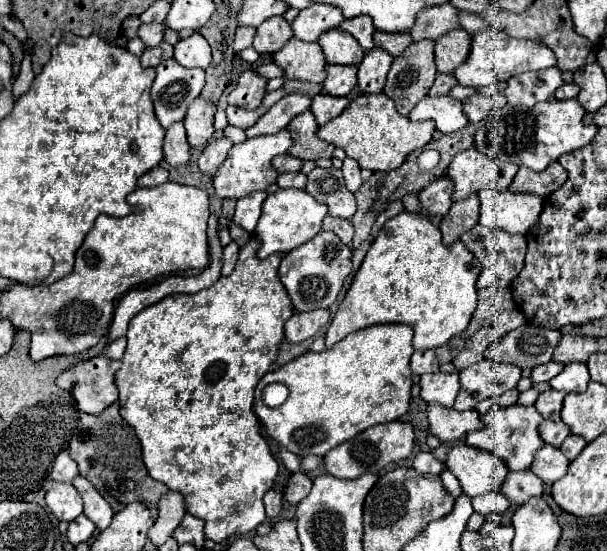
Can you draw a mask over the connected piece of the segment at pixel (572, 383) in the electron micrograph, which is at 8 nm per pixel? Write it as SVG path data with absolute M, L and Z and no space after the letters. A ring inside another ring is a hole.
M568 364L564 370L550 380L550 386L560 392L586 392L586 386L590 382L586 364Z

